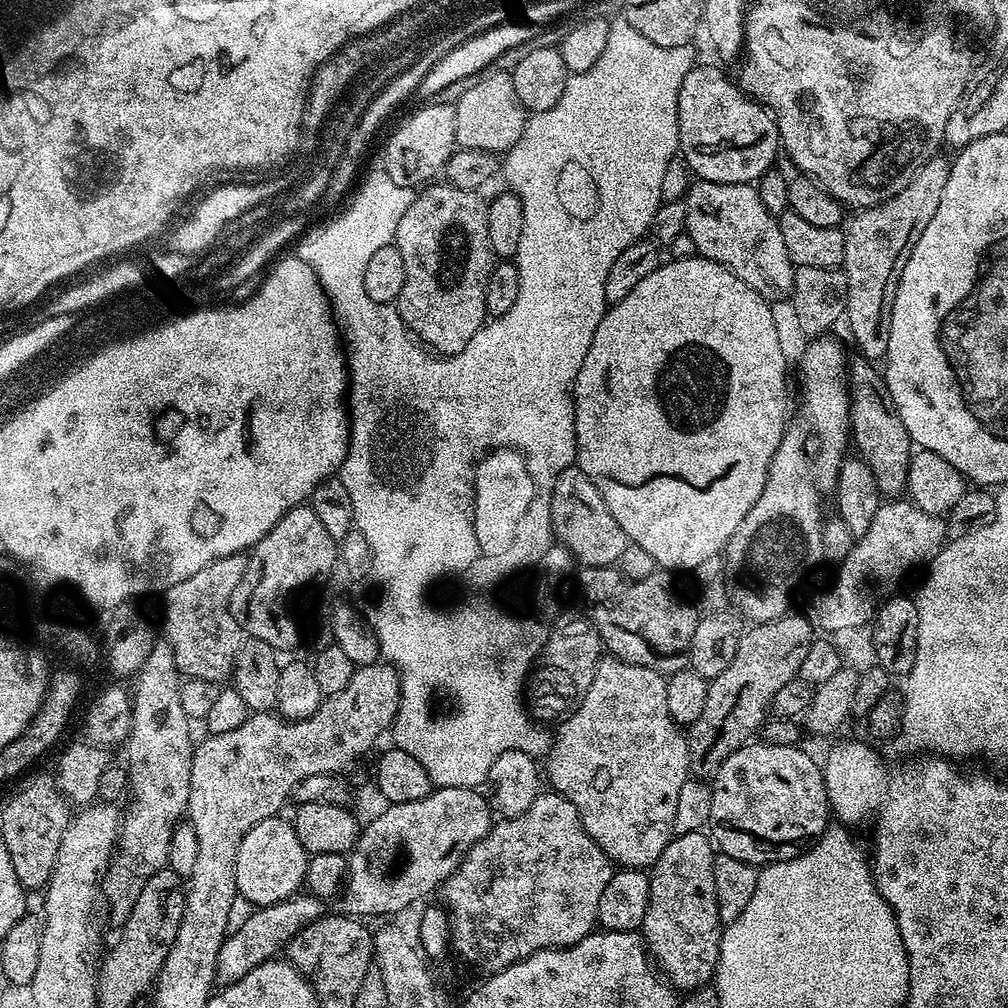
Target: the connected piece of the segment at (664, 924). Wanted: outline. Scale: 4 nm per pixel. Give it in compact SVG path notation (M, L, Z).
M703 831L682 833L673 835L666 850L662 850L662 854L650 869L648 878L650 898L646 906L642 935L655 967L676 990L705 987L716 975L722 931L718 914L718 898L714 890L714 862L717 855L713 841Z

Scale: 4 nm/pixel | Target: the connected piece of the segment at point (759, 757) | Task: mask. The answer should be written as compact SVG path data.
M744 743L725 755L716 777L710 780L712 797L706 828L723 855L753 866L763 866L799 856L801 846L819 840L830 827L830 809L823 767L807 757L800 746L754 743Z

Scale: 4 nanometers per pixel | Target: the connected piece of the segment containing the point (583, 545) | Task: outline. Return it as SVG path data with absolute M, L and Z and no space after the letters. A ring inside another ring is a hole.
M578 466L562 470L552 491L552 531L555 539L572 553L581 565L589 568L606 568L615 565L629 546L628 535L614 522L614 514L602 502L602 494L586 478Z

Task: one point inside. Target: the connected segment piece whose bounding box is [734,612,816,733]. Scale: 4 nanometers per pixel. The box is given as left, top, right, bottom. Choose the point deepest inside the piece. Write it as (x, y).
(772, 651)

